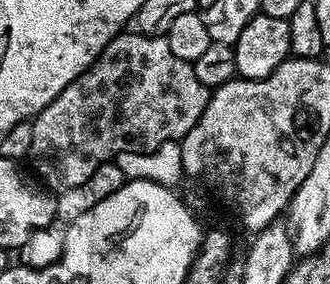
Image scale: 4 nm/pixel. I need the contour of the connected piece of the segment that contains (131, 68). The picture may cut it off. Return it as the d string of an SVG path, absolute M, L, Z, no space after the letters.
M137 30L123 31L116 38L112 38L112 42L108 42L108 46L98 56L98 61L87 72L80 74L80 78L76 78L68 86L64 86L64 90L60 90L60 94L56 94L56 98L52 102L48 102L48 106L44 106L44 110L40 110L34 117L31 126L32 144L28 155L28 163L30 162L34 167L35 174L33 173L33 175L53 193L67 192L74 186L80 186L80 182L88 182L88 178L92 178L92 174L96 174L100 165L111 163L122 152L155 152L164 142L181 142L188 134L188 130L192 130L192 126L196 126L200 114L204 114L210 101L210 94L211 89L206 88L204 82L200 82L200 78L196 78L193 63L184 58L176 58L176 54L172 54L172 46L168 46L165 36L143 36Z

